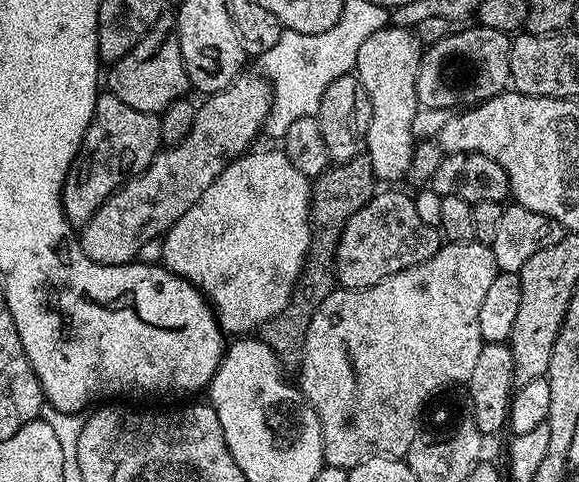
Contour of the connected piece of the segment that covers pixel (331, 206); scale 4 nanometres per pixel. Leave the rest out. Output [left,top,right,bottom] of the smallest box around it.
[259,153,379,371]

